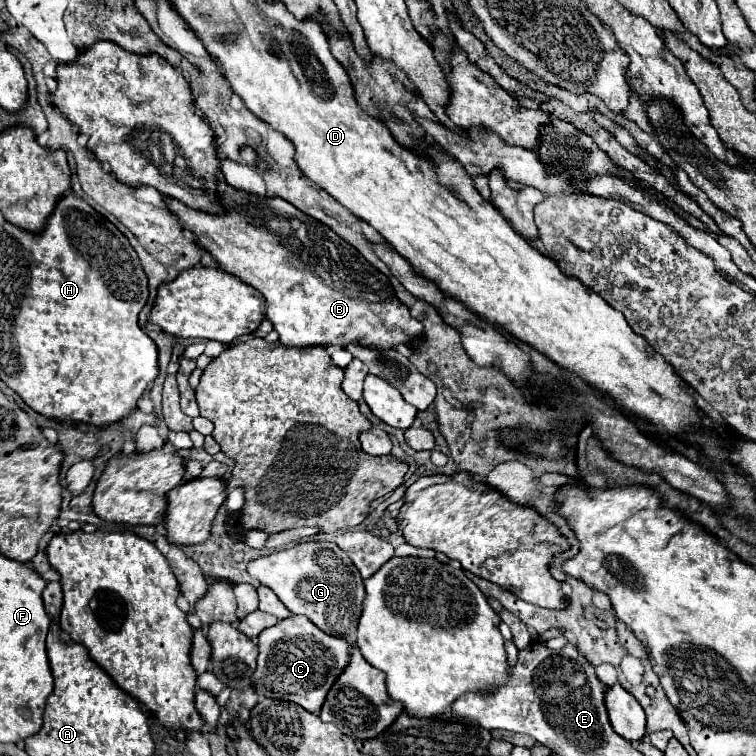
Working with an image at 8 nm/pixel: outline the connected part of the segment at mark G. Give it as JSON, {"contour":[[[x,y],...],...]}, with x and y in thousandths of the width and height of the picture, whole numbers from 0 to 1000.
{"contour":[[[435,714],[401,717],[329,743],[327,757],[348,775],[358,778],[385,812],[406,815],[419,831],[438,841],[451,841],[459,849],[470,847],[483,778],[470,746],[451,730],[451,725],[446,725],[446,720]]]}

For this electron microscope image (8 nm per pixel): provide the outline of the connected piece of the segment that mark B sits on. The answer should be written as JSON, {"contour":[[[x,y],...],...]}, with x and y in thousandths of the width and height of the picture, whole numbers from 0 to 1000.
{"contour":[[[292,241],[290,262],[298,270],[298,283],[276,283],[266,278],[255,278],[237,265],[218,262],[226,280],[239,291],[239,296],[258,307],[261,320],[290,344],[292,354],[324,376],[343,384],[351,394],[353,423],[369,439],[369,452],[374,458],[406,460],[406,458],[451,458],[478,455],[485,460],[515,463],[528,455],[544,455],[546,450],[560,444],[560,429],[544,421],[541,410],[525,397],[520,378],[509,362],[504,362],[496,352],[480,344],[480,339],[448,315],[438,302],[403,286],[398,278],[388,275],[388,270],[372,262],[343,262],[329,259],[327,254],[311,251],[303,243]]]}

